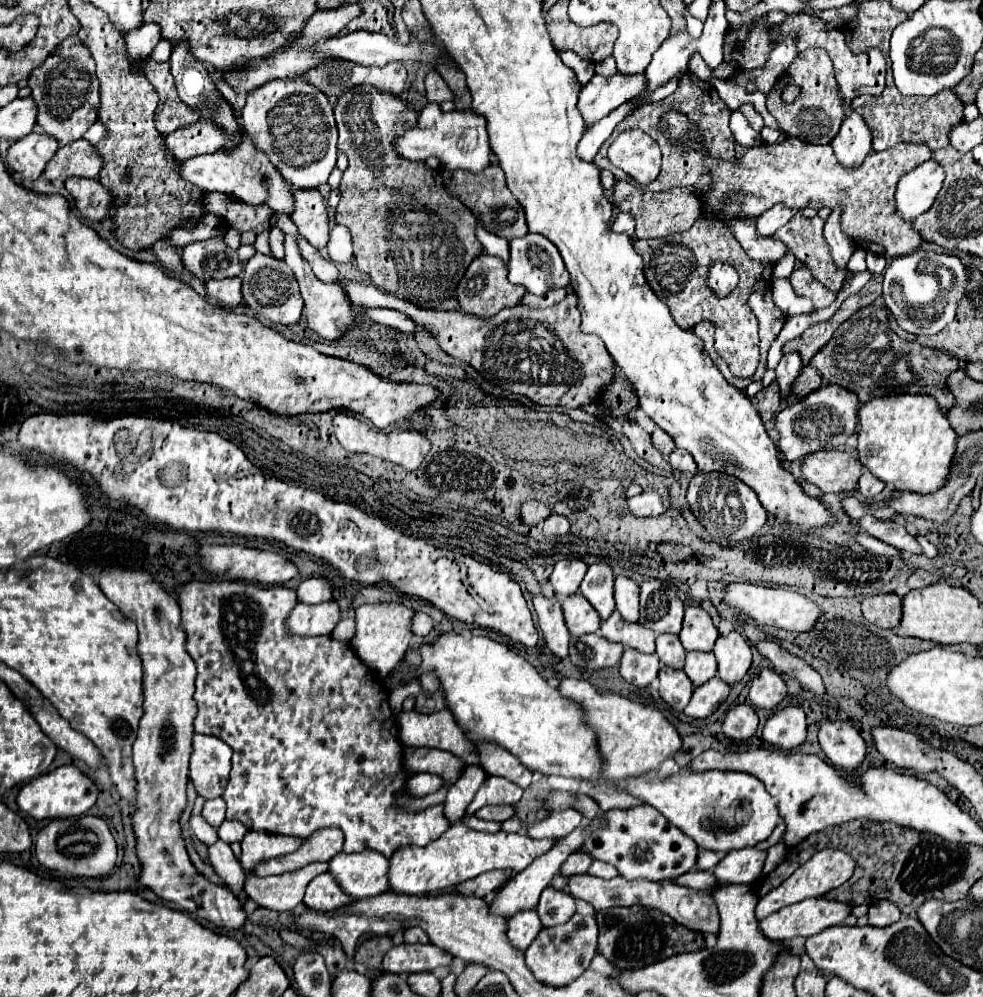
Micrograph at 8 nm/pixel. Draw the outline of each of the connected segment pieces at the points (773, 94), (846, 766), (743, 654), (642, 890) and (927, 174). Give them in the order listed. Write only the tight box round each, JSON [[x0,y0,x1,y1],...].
[[766,47,844,145],[818,721,864,775],[712,631,752,685],[568,875,720,935],[896,159,944,221]]

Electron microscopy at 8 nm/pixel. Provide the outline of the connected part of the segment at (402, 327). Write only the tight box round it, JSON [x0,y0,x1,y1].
[366,309,416,335]

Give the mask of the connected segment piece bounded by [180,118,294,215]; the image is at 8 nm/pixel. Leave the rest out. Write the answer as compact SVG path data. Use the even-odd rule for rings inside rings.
M240 118L238 127L240 127L242 139L234 147L216 151L212 155L200 155L200 157L192 157L188 161L182 161L180 163L182 179L198 185L204 191L228 193L228 195L240 199L242 203L248 203L248 205L268 205L274 213L292 215L294 199L292 199L290 185L284 183L284 177L276 171L276 167L272 167L268 155L264 155L264 151L260 151L260 149L256 149L252 145L252 141L248 139L246 131L242 129Z

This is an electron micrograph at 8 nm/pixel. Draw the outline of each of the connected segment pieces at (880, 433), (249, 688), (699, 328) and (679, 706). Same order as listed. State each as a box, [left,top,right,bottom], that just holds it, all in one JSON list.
[[858,393,958,493],[176,581,448,859],[692,321,714,349],[660,665,692,711]]

